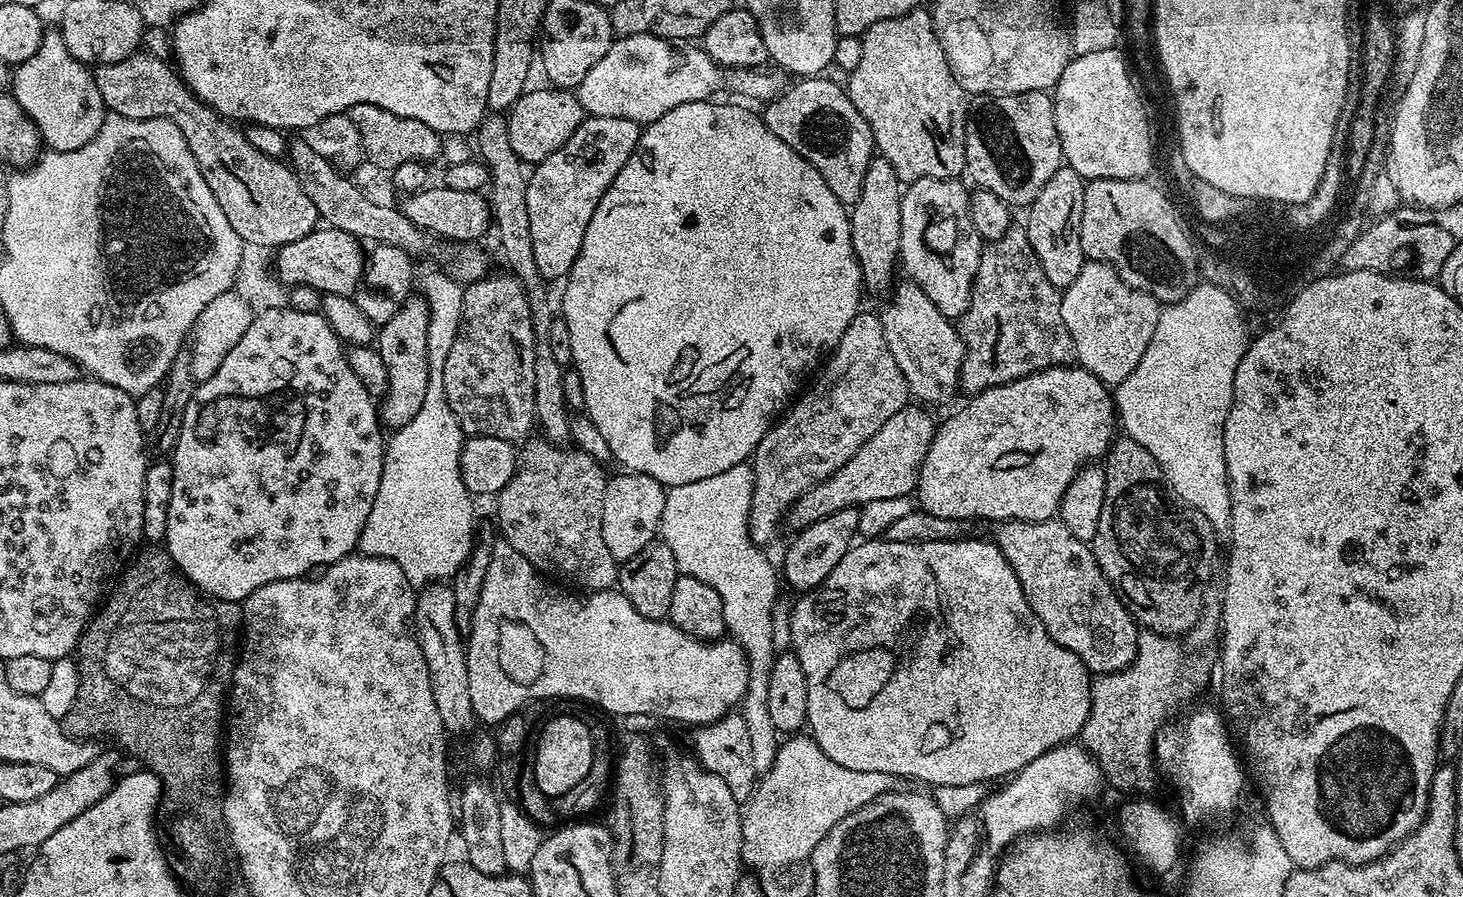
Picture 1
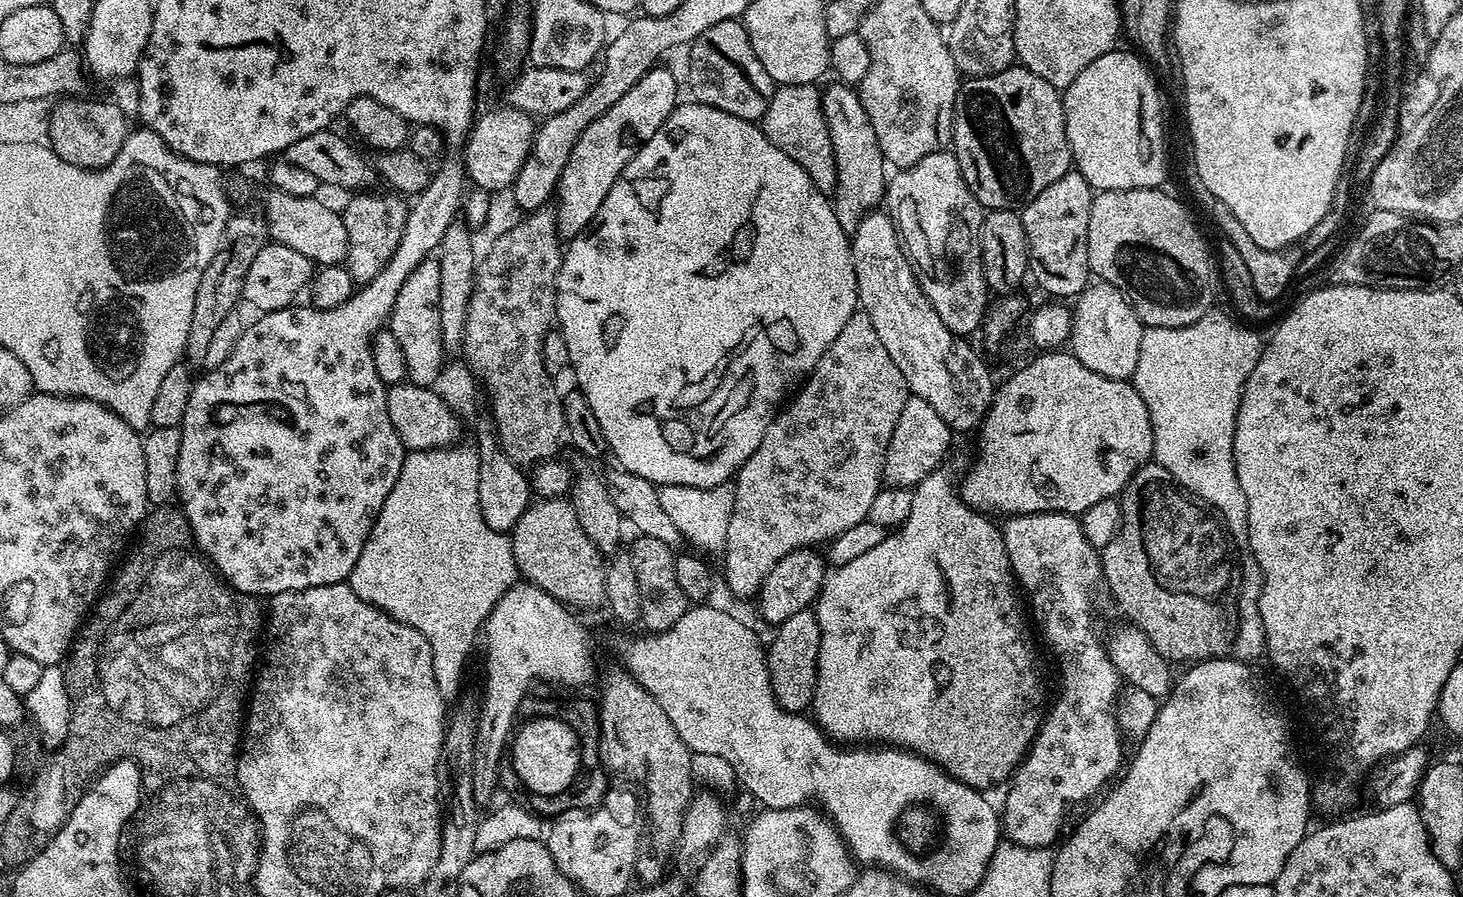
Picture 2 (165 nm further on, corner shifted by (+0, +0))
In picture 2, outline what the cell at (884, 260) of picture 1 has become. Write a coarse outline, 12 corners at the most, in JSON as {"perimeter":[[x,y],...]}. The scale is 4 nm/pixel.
{"perimeter":[[855,87],[820,101],[836,163],[830,196],[851,234],[885,199],[886,161]]}

